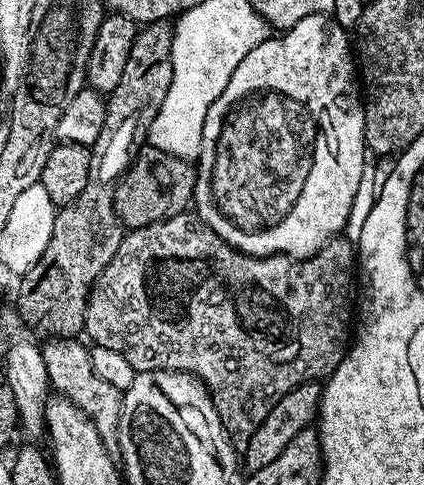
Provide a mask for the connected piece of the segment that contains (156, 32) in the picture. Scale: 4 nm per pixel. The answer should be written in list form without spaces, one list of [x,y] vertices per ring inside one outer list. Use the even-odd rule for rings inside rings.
[[[156,21],[141,29],[132,42],[132,50],[128,54],[128,62],[124,66],[124,74],[120,74],[120,82],[116,82],[116,90],[108,94],[106,100],[106,117],[100,130],[100,138],[90,148],[90,165],[88,166],[88,182],[84,190],[72,198],[72,202],[61,205],[55,211],[52,238],[48,246],[44,246],[44,254],[27,272],[21,273],[18,284],[18,305],[16,311],[23,325],[29,326],[35,332],[43,332],[46,338],[74,338],[86,326],[86,299],[90,290],[98,283],[98,275],[112,262],[116,250],[120,250],[120,242],[124,235],[122,224],[116,214],[114,205],[114,188],[123,172],[130,166],[132,149],[135,147],[134,135],[144,122],[156,118],[160,106],[164,102],[164,94],[168,94],[168,86],[172,84],[172,38],[173,27],[167,21]]]

